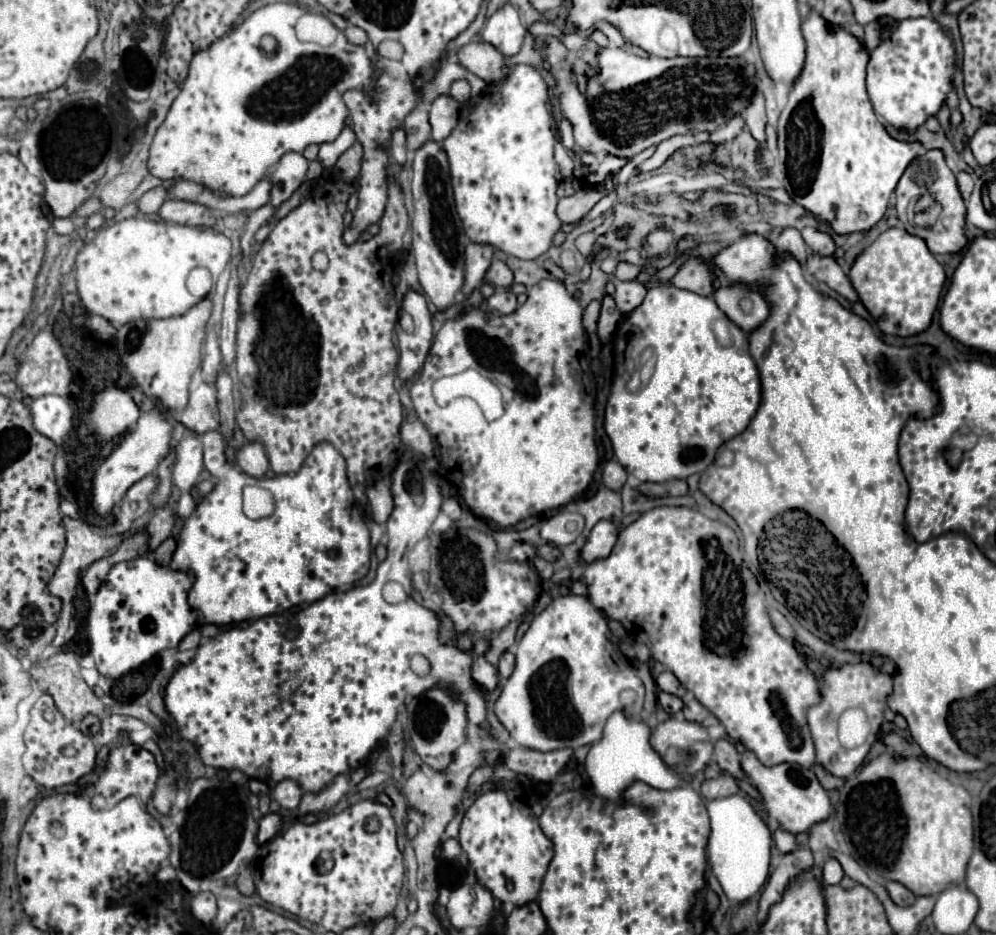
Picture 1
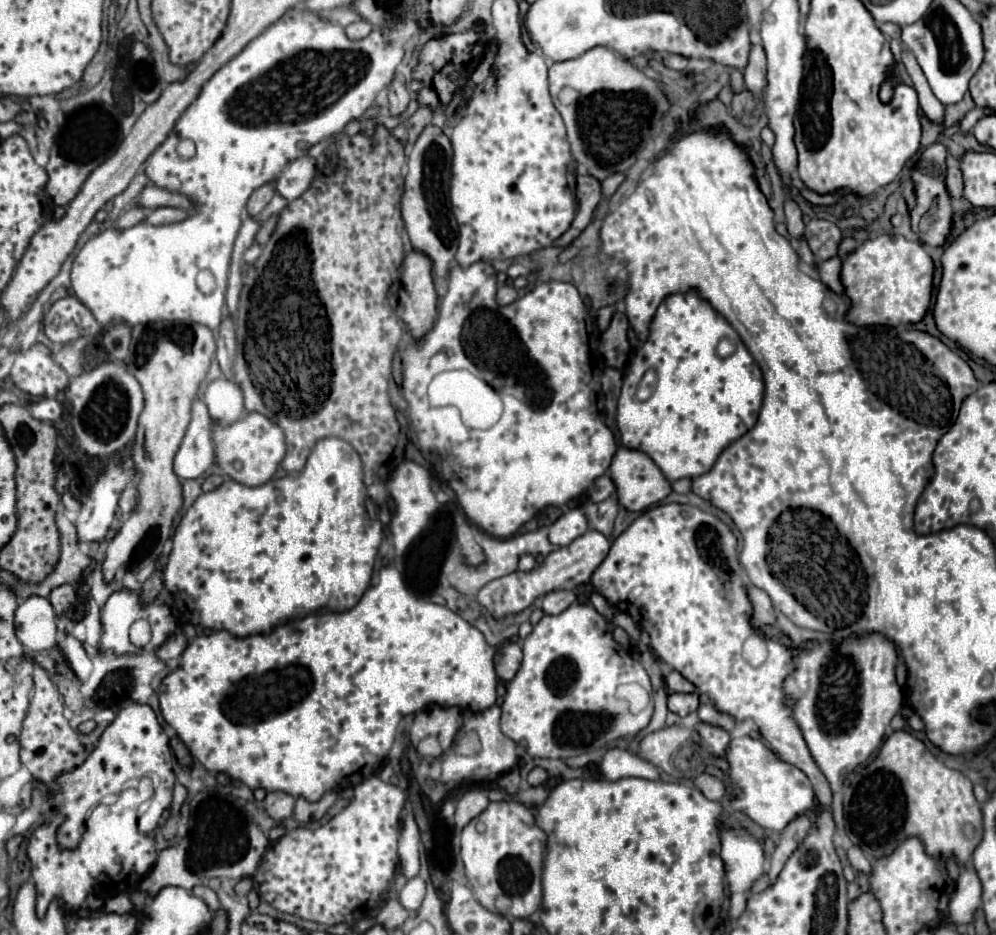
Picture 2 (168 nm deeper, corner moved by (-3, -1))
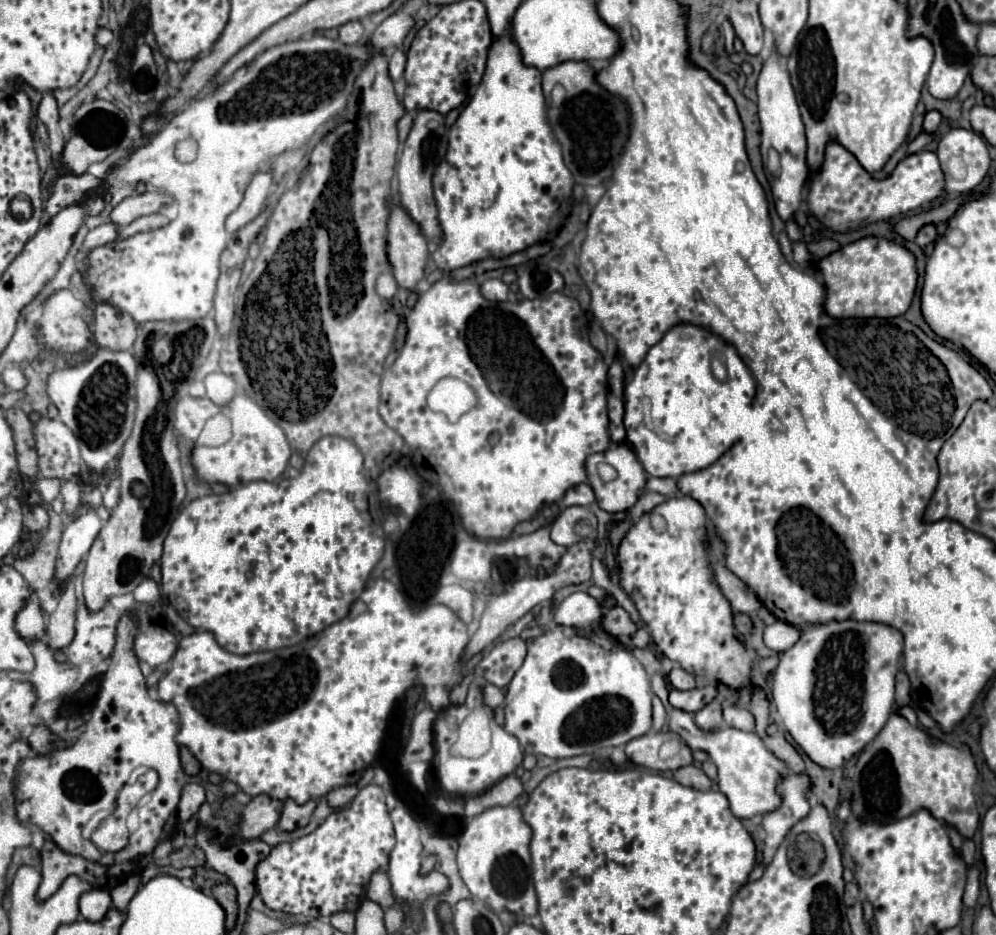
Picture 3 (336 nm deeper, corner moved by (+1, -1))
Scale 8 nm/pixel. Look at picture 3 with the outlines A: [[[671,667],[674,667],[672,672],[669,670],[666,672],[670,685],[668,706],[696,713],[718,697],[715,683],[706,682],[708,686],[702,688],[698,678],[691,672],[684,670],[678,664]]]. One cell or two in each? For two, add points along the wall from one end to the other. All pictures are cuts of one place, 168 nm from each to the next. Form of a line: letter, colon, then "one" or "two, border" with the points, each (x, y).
A: two, border (698, 685), (691, 689), (670, 687)

